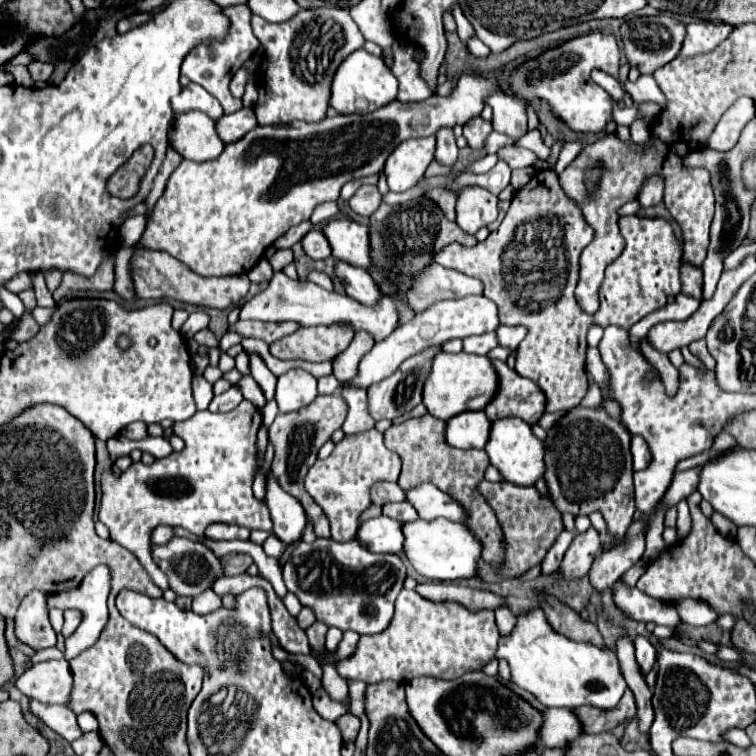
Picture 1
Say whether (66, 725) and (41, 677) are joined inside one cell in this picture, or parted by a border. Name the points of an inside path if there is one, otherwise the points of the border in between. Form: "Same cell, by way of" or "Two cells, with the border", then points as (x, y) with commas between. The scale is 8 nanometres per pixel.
Two cells, with the border (31, 699), (37, 700), (42, 704), (62, 705), (69, 707)

